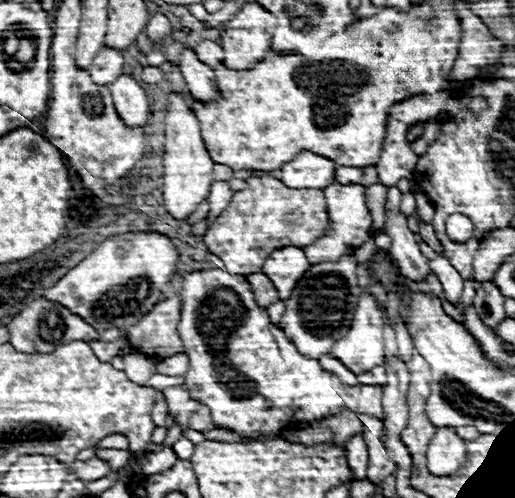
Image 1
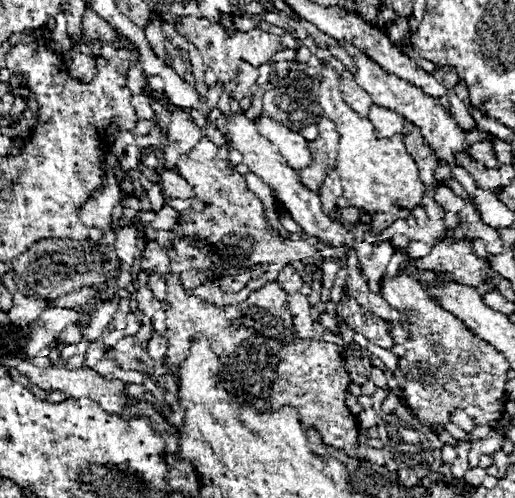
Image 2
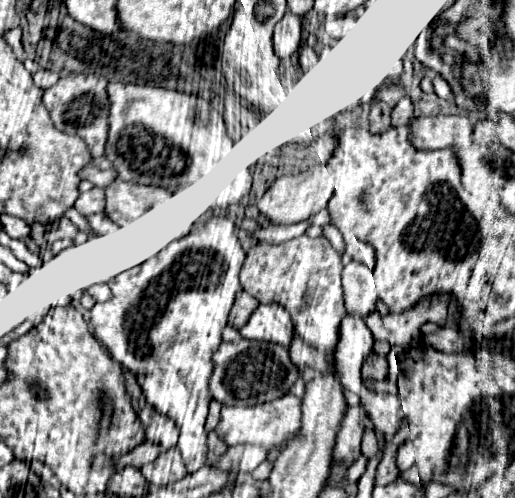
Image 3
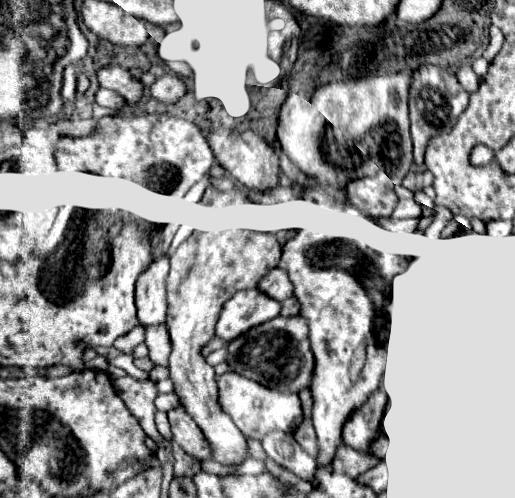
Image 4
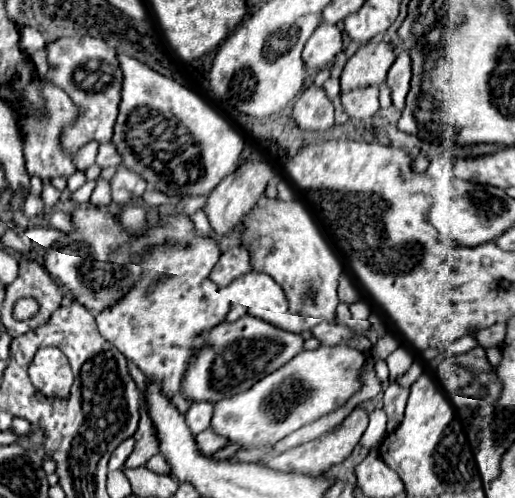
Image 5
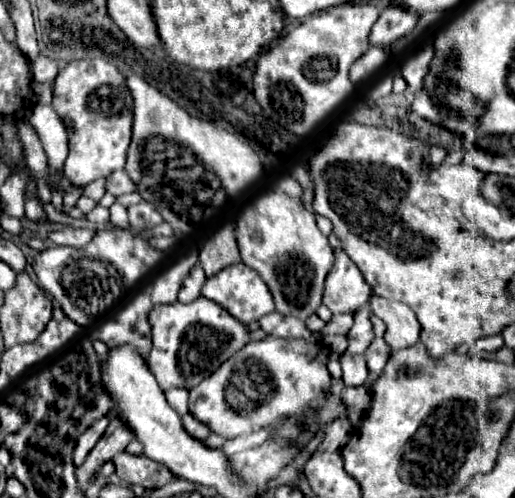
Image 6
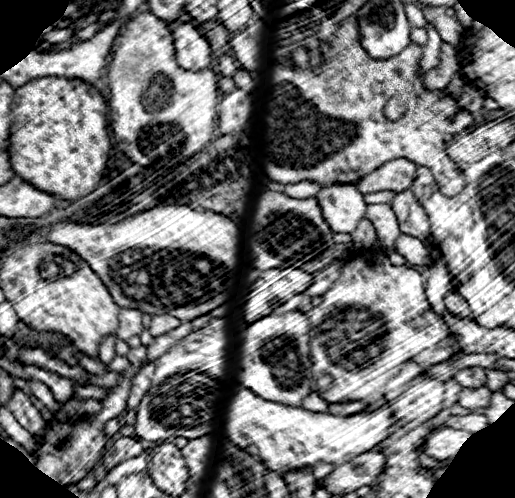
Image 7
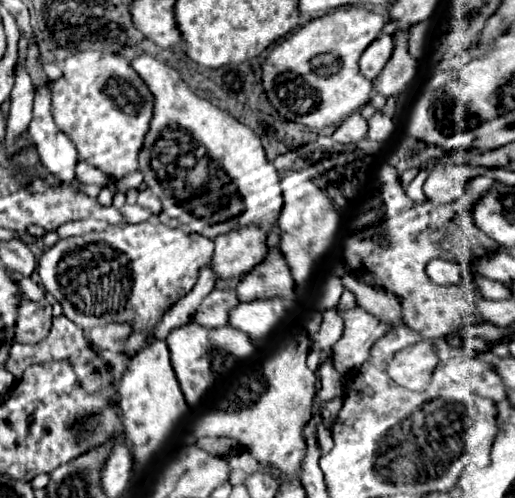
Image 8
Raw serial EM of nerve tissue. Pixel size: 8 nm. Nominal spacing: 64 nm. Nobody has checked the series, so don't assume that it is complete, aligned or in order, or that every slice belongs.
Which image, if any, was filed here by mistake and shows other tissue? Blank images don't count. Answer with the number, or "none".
2

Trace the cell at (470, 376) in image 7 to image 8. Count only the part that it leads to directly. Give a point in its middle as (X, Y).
(261, 487)

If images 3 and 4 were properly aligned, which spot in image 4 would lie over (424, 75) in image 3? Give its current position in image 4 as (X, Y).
(81, 71)

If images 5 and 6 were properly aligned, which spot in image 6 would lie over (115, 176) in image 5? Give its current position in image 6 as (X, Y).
(127, 204)

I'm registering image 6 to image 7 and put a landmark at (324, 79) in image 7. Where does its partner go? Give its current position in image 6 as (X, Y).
(426, 195)

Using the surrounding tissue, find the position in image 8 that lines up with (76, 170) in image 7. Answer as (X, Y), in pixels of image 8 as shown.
(212, 41)

